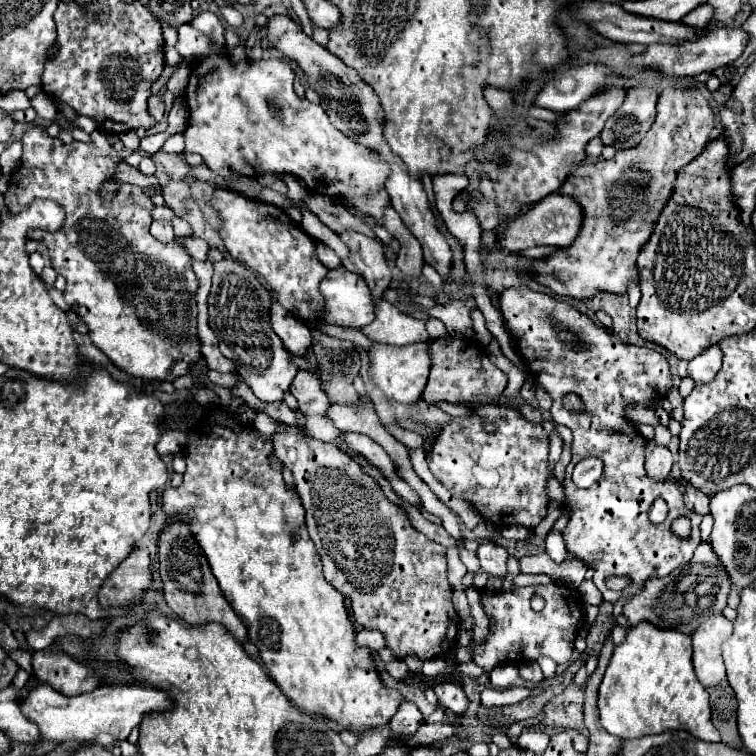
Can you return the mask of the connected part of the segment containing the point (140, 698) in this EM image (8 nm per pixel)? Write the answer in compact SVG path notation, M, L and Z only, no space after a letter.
M42 683L30 689L18 705L24 717L38 725L42 741L96 741L108 747L114 741L124 741L130 731L140 725L144 713L170 709L172 701L166 693L144 685L100 685L90 693L70 697L56 691L52 685Z

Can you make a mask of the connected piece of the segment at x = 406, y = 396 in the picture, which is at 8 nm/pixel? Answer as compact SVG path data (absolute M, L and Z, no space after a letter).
M378 341L372 343L372 347L368 349L372 381L390 401L398 401L404 405L418 403L422 397L422 391L426 387L428 373L430 373L430 357L426 351L428 351L426 341L418 341L414 345L404 345L404 347L378 343Z

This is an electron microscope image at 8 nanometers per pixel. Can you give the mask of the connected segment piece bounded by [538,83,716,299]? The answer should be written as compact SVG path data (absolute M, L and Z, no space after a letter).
M692 83L690 87L670 87L660 93L656 121L638 147L628 151L618 151L608 161L598 161L596 165L590 163L578 167L570 175L570 179L566 179L560 193L572 195L584 205L582 231L574 241L574 245L570 245L564 253L556 253L538 265L538 283L542 283L544 287L552 289L558 295L570 295L576 299L594 297L598 291L626 293L628 281L630 279L638 281L638 271L636 271L638 251L650 237L654 223L674 189L674 175L704 151L710 139L710 131L714 129L714 123L716 123L716 115L708 105L706 97L702 95L702 91L698 91L696 83Z

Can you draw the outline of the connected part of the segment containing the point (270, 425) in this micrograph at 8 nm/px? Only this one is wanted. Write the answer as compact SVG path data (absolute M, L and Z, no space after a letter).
M258 413L256 415L256 419L252 421L252 425L262 433L262 435L272 435L274 433L274 419L272 417L268 417L266 413Z

